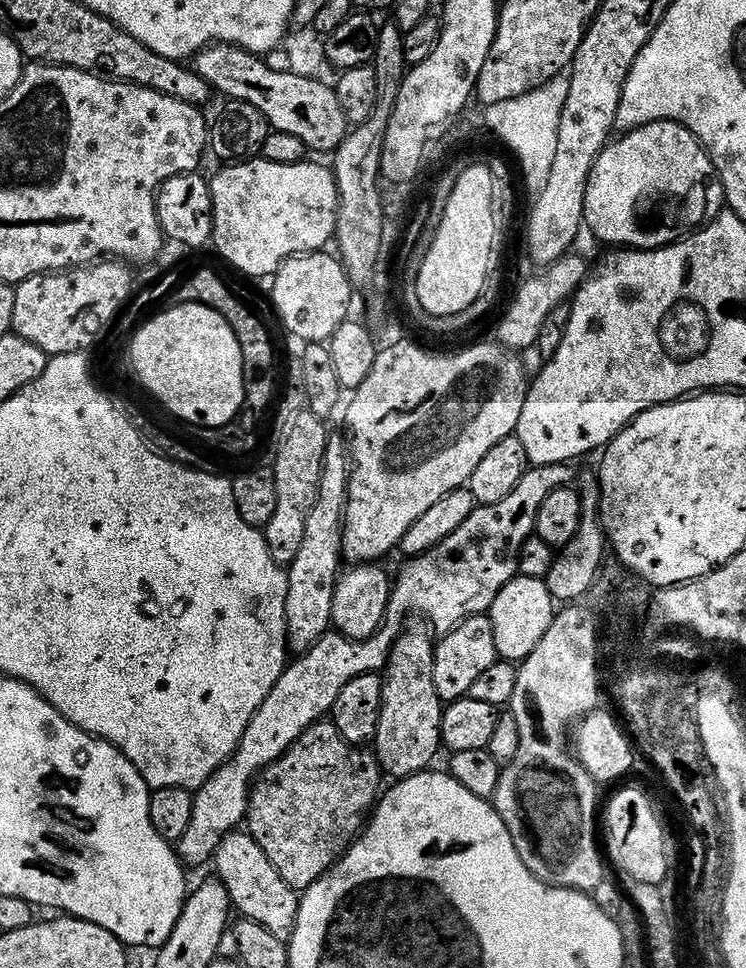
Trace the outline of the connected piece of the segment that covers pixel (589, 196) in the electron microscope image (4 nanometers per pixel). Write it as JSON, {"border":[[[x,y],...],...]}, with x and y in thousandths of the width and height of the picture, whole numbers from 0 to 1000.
{"border":[[[879,124],[875,128],[863,128],[847,136],[835,137],[830,144],[827,149],[816,148],[791,174],[794,191],[787,192],[783,205],[786,231],[788,229],[802,247],[815,252],[847,254],[873,236],[932,237],[950,226],[949,219],[958,220],[966,214],[968,195],[960,181],[960,170],[954,168],[949,154],[916,127]]]}

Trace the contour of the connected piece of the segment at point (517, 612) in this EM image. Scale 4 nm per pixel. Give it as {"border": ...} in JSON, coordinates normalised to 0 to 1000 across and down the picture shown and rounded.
{"border":[[[693,594],[662,618],[657,639],[662,651],[662,663],[669,681],[676,684],[701,684],[727,663],[732,651],[737,651],[748,631],[747,621],[740,619],[733,602],[721,595]]]}

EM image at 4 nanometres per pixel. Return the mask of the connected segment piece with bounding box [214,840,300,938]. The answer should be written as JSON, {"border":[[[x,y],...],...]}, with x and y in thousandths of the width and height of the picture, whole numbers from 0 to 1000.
{"border":[[[332,868],[303,869],[306,872],[295,869],[300,880],[291,876],[287,884],[295,887],[295,894],[290,897],[300,897],[300,903],[295,908],[300,910],[312,939],[323,942],[320,944],[323,947],[357,957],[357,961],[362,961],[369,967],[390,968],[397,959],[397,945],[402,939],[398,923],[377,907],[346,870],[332,872]]]}

